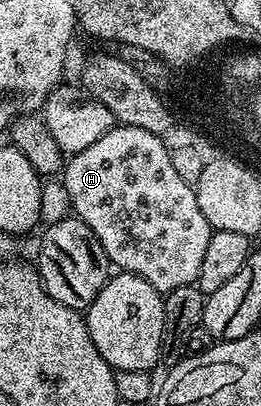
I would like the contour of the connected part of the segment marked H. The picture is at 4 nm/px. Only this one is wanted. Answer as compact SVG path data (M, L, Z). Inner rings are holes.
M116 124L99 140L64 163L63 181L67 196L71 196L72 213L91 228L103 252L118 271L147 280L147 284L162 296L175 288L196 283L203 256L207 253L207 242L211 240L214 229L199 208L196 189L183 180L171 165L171 156L162 135Z

